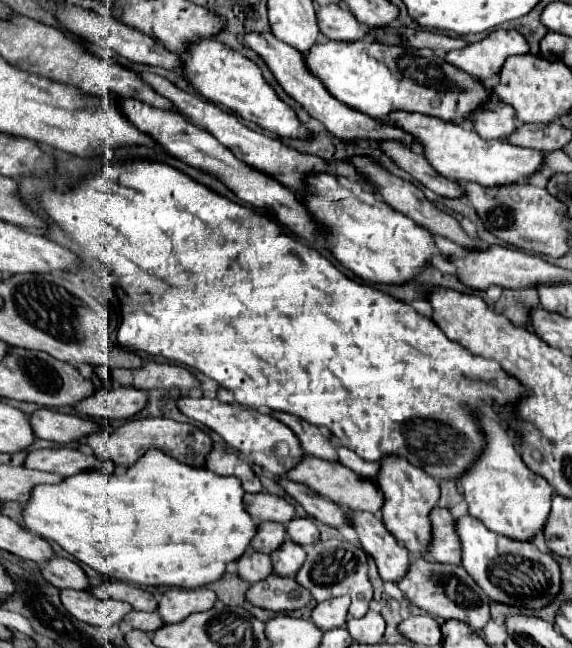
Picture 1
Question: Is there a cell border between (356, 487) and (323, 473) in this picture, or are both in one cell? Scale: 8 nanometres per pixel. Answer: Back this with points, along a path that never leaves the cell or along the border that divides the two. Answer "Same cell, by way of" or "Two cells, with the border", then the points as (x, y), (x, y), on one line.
Same cell, by way of (339, 478)

